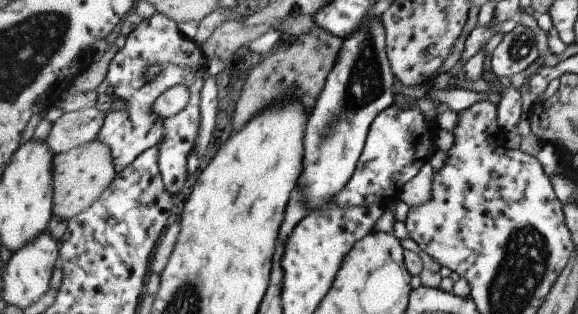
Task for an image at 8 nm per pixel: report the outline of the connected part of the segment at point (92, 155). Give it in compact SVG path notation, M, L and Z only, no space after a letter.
M99 139L66 153L56 153L54 157L54 216L68 221L91 208L112 185L117 173L112 148Z

